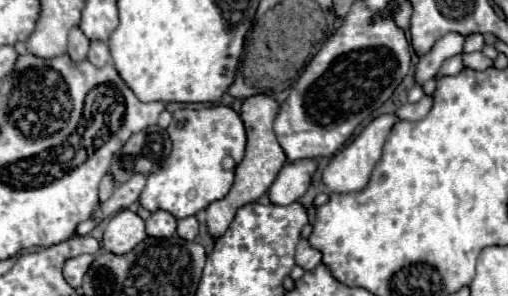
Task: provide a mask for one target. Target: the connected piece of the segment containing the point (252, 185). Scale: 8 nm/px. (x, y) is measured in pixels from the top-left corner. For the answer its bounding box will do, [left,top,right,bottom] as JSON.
[205,94,285,236]

